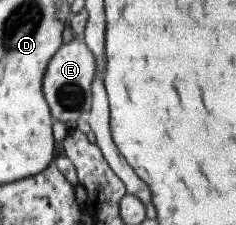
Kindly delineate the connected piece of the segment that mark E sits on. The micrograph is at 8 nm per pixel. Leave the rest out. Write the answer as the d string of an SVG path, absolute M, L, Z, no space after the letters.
M76 35L75 39L69 43L61 45L47 64L42 80L43 96L47 99L47 105L51 109L54 120L66 122L74 119L77 121L83 113L91 111L91 104L93 104L91 83L97 71L94 56L85 45L81 35Z

